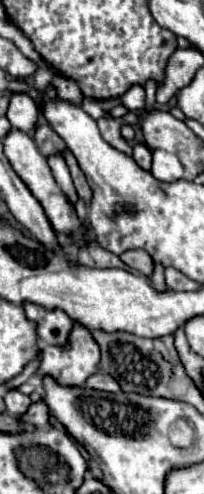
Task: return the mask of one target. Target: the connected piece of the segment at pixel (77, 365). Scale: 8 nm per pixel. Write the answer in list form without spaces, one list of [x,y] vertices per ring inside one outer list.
[[[75,321],[67,335],[67,345],[43,347],[43,359],[37,375],[51,375],[61,385],[83,387],[87,377],[99,371],[99,357],[101,349],[91,331]]]

